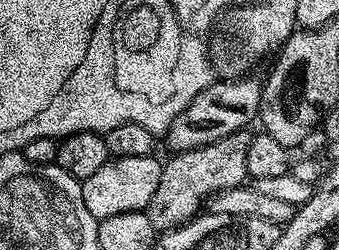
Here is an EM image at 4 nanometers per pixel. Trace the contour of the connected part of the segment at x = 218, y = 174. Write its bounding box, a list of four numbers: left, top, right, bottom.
[147,129,250,232]

